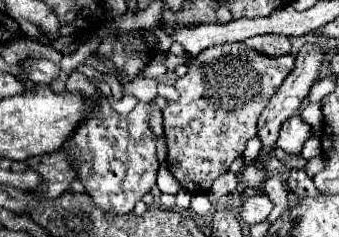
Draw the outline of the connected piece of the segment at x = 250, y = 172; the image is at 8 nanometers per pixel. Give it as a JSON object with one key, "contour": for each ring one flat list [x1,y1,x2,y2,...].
{"contour":[[246,165,242,175,240,175,240,183,250,187,250,189,258,189,262,187,262,181,268,177,266,169,256,169,254,165]]}

